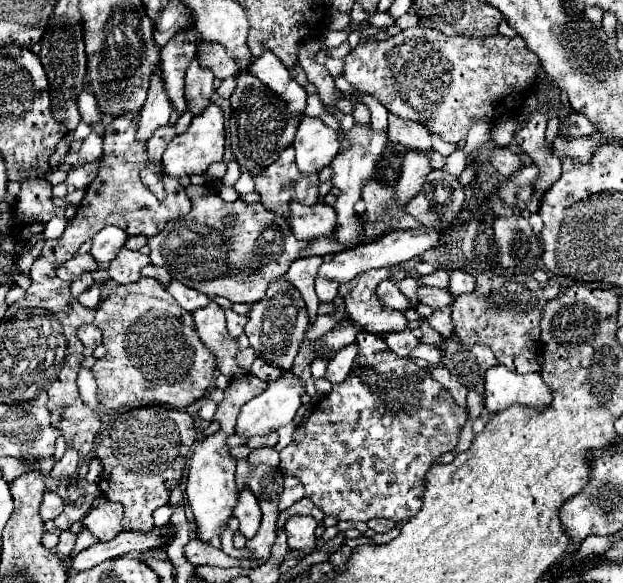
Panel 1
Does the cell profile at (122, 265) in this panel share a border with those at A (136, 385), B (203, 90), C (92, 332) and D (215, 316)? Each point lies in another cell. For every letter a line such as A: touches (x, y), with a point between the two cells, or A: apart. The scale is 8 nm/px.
A: touches (128, 283)
B: apart
C: apart
D: apart

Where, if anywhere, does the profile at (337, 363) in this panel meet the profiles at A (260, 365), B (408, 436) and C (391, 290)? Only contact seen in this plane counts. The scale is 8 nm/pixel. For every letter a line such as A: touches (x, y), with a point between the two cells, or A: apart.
A: apart
B: touches (351, 366)
C: apart

